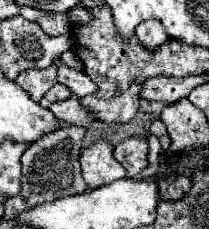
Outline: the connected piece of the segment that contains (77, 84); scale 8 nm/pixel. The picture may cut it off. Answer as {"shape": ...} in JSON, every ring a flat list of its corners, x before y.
{"shape":[[57,59,57,63,55,63,55,65,59,67,57,81,59,81,59,83,63,83,65,87,69,87,69,89,73,91,73,95,77,95,77,97,85,97,85,95,93,95,93,93,97,91,95,83,93,83,85,73,81,73,81,71,75,71,75,69,71,69,71,67,61,65,61,63,59,63,59,59]]}

